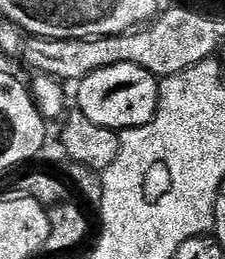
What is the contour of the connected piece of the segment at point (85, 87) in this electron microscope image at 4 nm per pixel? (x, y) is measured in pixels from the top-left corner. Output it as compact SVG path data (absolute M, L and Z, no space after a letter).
M112 64L112 68L100 68L100 72L92 72L83 82L77 83L77 109L92 124L100 124L109 130L131 130L137 126L148 124L158 111L159 79L144 68L136 68L136 64Z

